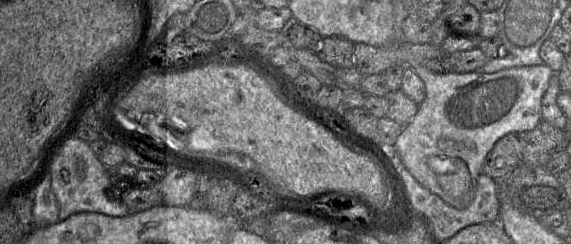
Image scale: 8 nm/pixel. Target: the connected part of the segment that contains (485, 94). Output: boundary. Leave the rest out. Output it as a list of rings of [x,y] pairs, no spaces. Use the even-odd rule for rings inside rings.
[[[545,64],[513,67],[491,74],[479,72],[438,74],[427,69],[425,65],[410,68],[413,68],[425,85],[425,99],[419,104],[413,119],[403,127],[389,151],[400,158],[402,165],[422,186],[448,205],[465,209],[475,197],[484,160],[495,143],[507,134],[531,131],[542,120],[541,101],[555,73]]]

